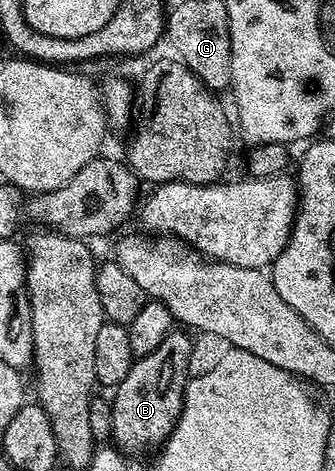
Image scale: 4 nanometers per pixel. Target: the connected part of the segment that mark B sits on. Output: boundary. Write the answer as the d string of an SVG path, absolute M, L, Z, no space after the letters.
M174 330L166 338L162 338L162 346L150 354L133 359L130 374L122 378L122 382L114 390L111 397L113 410L112 440L115 447L125 454L140 454L136 452L155 453L165 442L168 435L176 429L176 421L180 419L184 409L184 398L188 384L188 359L192 356L192 340L184 330Z

